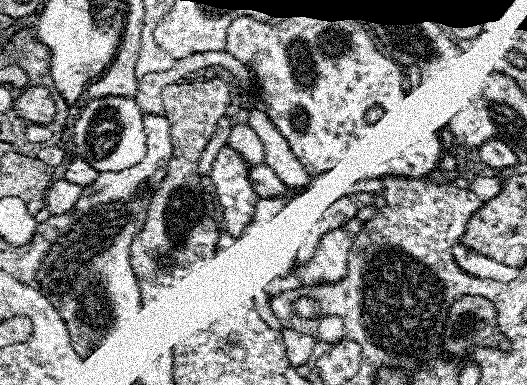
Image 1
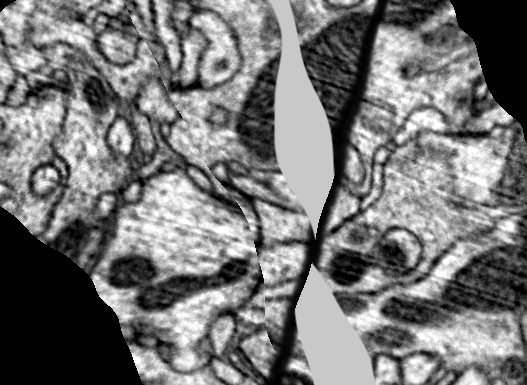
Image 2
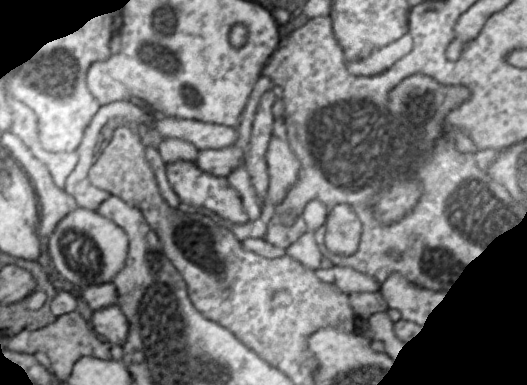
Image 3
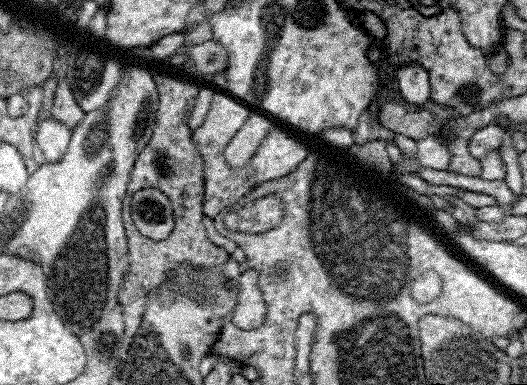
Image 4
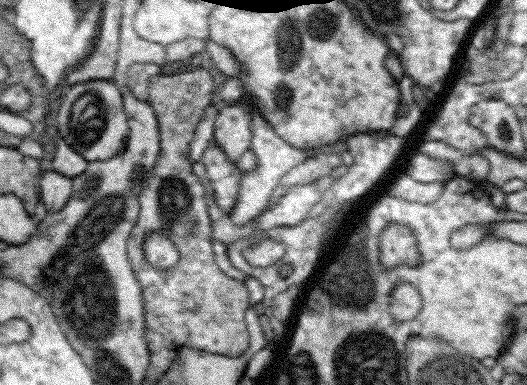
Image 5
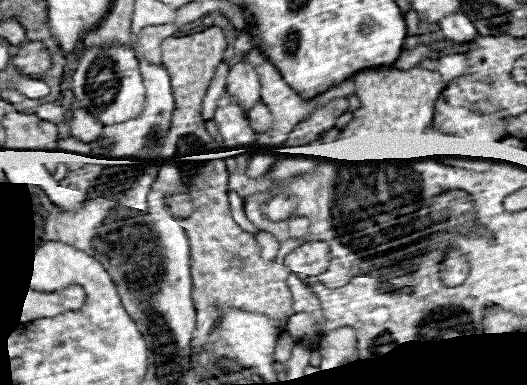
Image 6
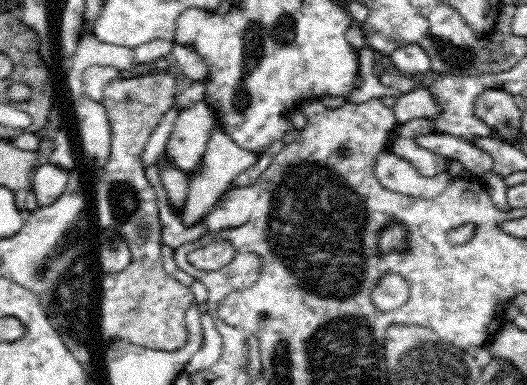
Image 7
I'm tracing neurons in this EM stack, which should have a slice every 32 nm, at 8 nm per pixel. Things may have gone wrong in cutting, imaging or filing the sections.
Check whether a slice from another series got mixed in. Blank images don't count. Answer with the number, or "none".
none

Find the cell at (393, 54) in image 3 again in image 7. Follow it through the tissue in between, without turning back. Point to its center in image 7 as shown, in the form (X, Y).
(396, 174)

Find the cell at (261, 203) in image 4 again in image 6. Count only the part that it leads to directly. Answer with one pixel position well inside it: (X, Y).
(282, 208)

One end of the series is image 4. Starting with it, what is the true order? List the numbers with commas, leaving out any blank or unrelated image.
4, 2, 7, 5, 6, 1, 3

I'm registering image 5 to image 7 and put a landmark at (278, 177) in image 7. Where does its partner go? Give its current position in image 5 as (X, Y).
(329, 211)

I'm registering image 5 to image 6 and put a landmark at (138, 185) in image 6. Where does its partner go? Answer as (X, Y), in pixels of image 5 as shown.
(118, 232)

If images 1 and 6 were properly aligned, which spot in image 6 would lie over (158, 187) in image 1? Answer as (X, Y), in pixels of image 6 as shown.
(165, 138)

